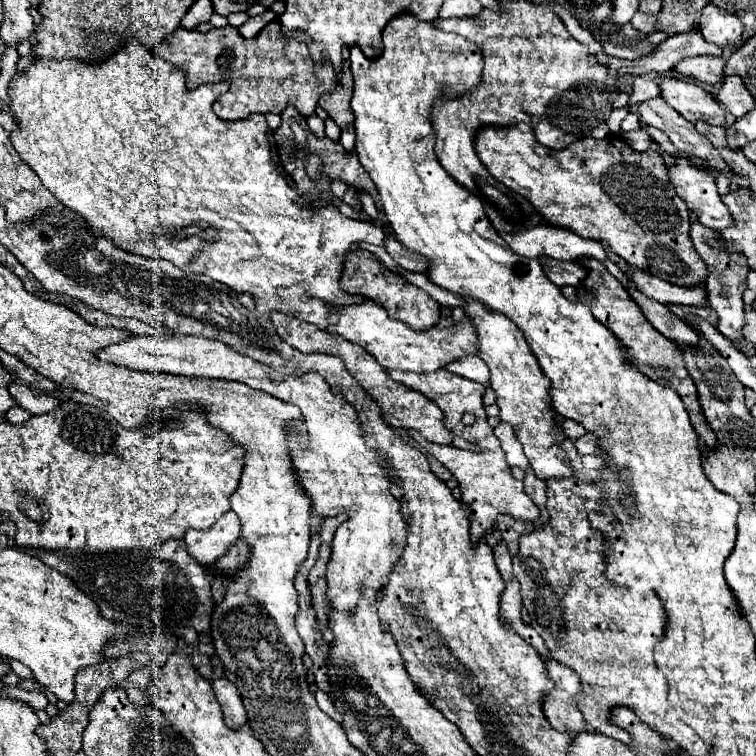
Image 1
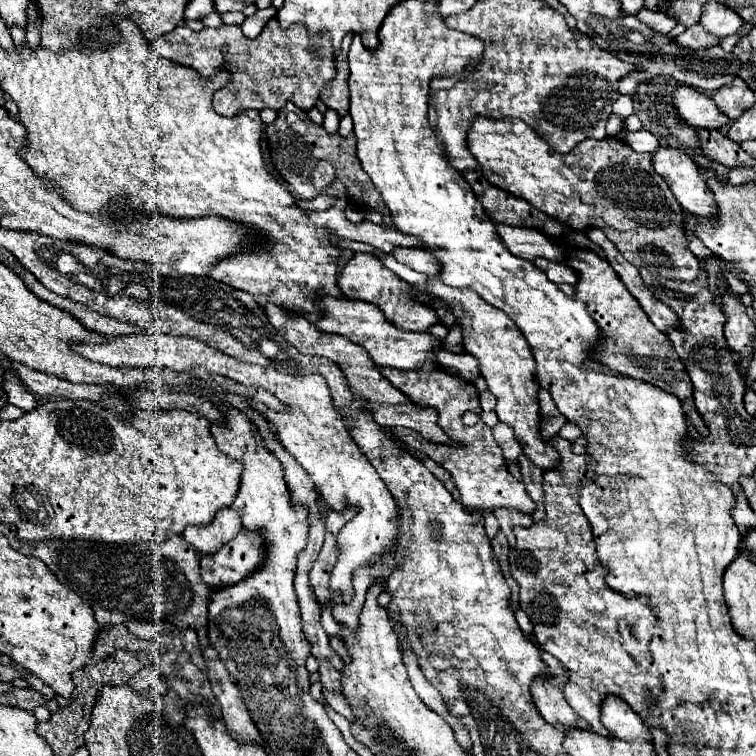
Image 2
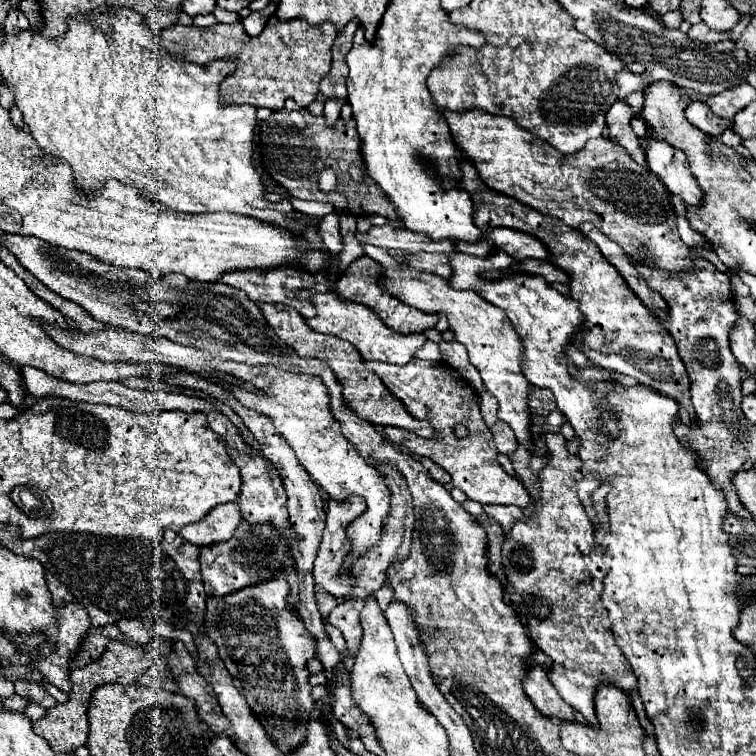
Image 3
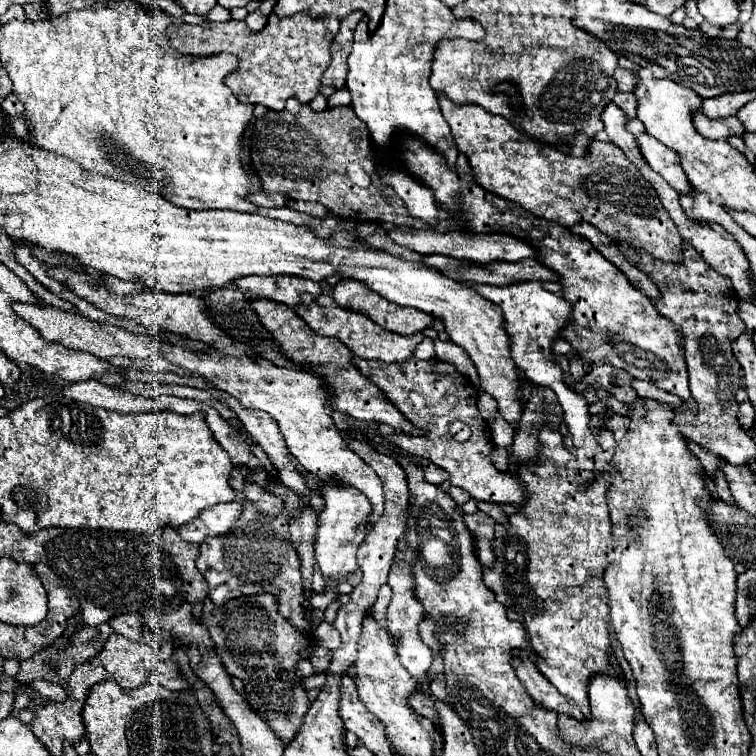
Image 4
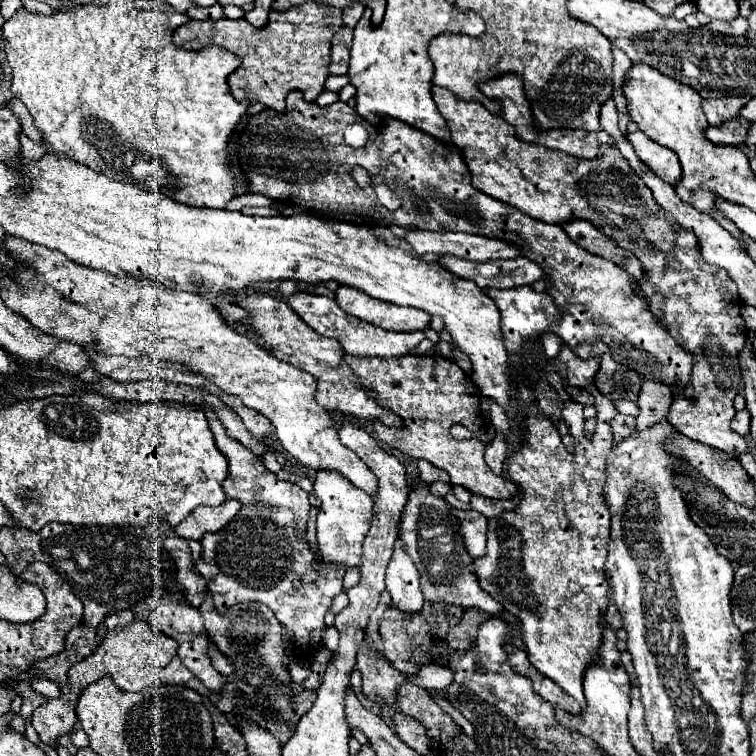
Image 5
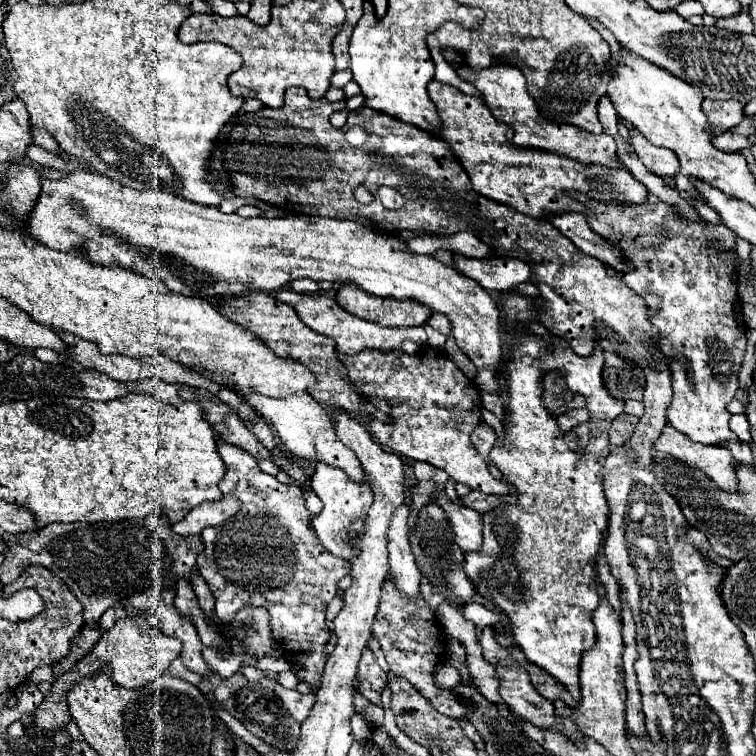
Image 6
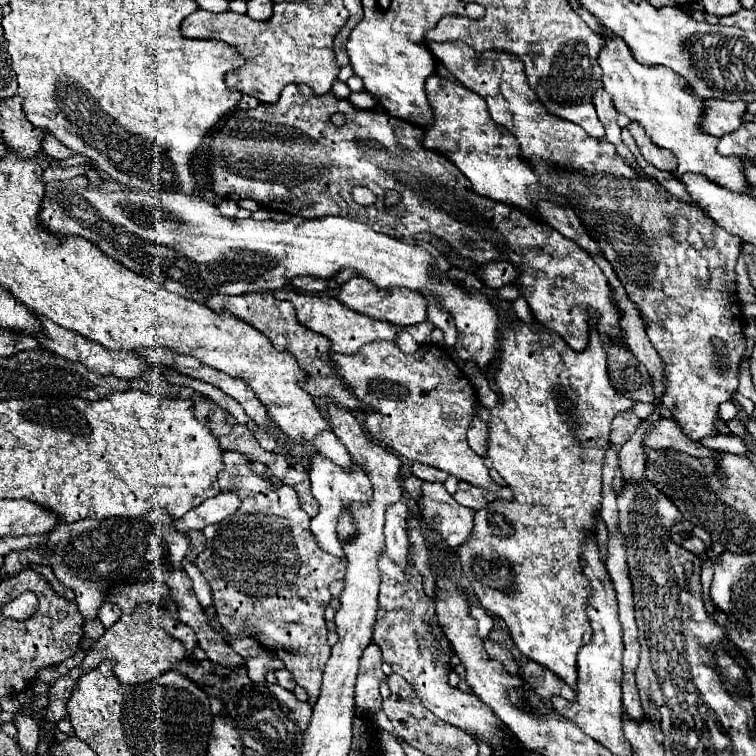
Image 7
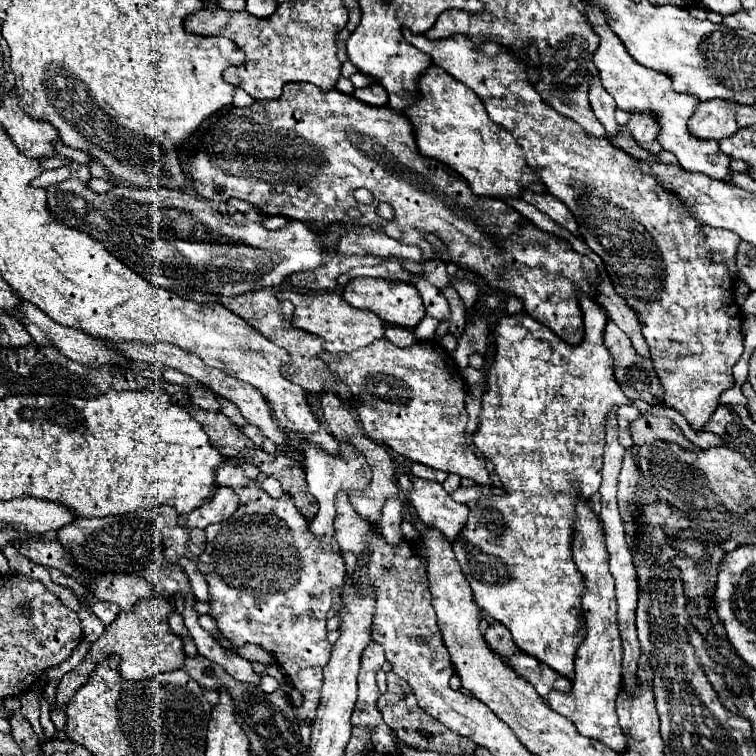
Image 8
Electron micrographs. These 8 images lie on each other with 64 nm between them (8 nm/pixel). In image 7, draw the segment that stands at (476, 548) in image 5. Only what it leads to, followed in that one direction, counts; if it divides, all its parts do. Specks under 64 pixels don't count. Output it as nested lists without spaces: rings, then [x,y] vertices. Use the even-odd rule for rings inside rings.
[[[422,484],[422,496],[418,500],[422,518],[436,528],[450,548],[460,546],[468,534],[472,534],[474,510],[460,506],[444,488],[444,484]]]

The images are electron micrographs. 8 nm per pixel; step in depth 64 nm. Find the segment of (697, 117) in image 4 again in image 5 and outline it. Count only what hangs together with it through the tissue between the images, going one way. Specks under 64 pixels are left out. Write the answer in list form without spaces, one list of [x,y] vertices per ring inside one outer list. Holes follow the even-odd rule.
[[[742,118],[742,124],[736,120],[736,122],[726,122],[720,128],[712,128],[710,126],[706,130],[706,134],[708,134],[710,142],[716,142],[720,146],[736,146],[736,144],[744,144],[746,142],[748,128],[750,128],[750,122],[746,118]]]

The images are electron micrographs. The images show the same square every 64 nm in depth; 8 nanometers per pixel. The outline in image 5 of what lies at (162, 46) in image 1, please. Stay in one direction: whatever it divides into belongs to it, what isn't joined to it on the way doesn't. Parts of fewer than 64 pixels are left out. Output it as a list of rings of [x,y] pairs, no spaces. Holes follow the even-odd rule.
[[[306,2],[286,12],[272,10],[270,22],[264,28],[254,28],[244,18],[238,20],[190,20],[174,32],[174,42],[182,48],[200,48],[218,44],[242,58],[242,66],[228,77],[230,92],[238,100],[262,102],[268,108],[282,112],[284,98],[290,90],[300,90],[304,100],[314,102],[324,92],[324,82],[330,76],[330,40],[342,26],[342,10],[328,4]]]

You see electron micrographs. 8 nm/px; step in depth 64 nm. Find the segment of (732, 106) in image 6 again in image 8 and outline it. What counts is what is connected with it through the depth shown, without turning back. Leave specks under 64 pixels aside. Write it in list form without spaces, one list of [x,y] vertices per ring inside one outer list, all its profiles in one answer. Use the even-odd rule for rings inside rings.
[[[700,102],[696,114],[688,120],[688,130],[700,140],[720,140],[732,136],[738,126],[732,118],[734,102]]]

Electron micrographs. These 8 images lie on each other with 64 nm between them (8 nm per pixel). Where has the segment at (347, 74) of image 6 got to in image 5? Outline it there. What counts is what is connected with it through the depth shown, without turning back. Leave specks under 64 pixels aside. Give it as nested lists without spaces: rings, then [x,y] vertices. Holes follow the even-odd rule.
[[[342,74],[342,76],[330,76],[328,80],[326,80],[326,90],[332,90],[332,92],[340,92],[344,86],[348,84],[348,76],[346,74]]]

